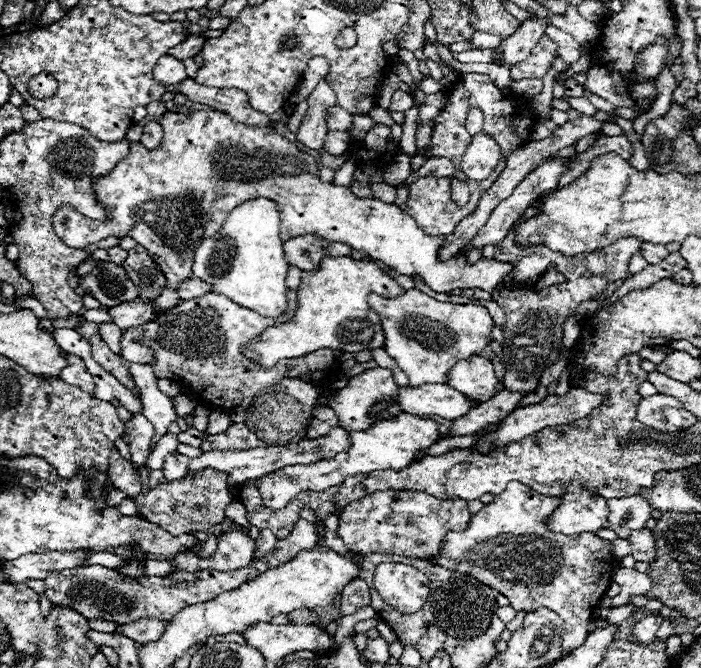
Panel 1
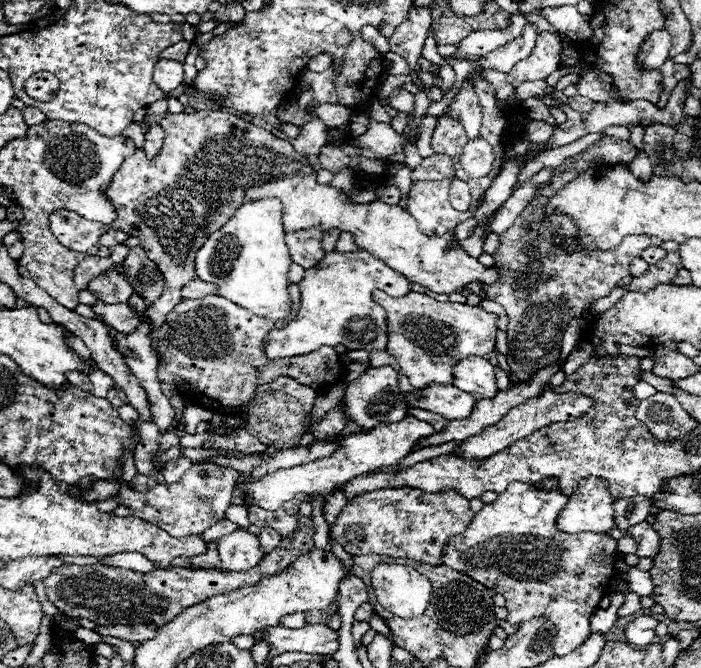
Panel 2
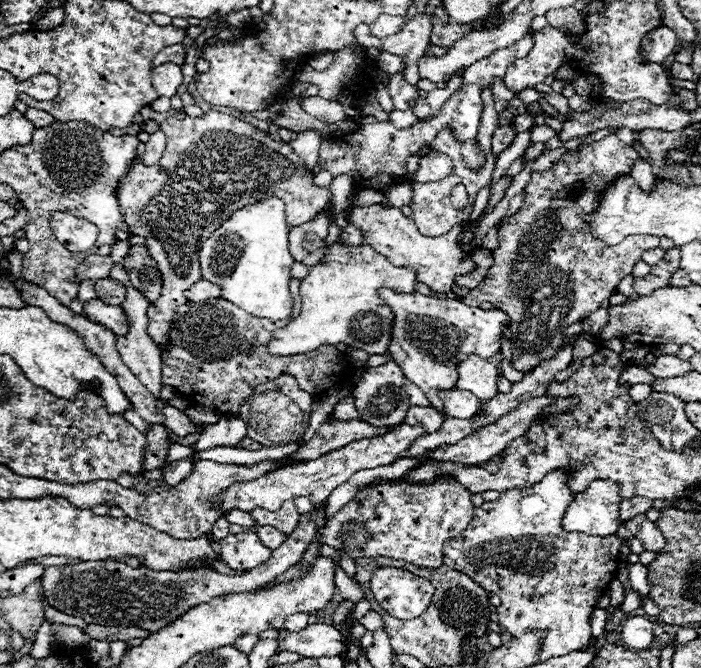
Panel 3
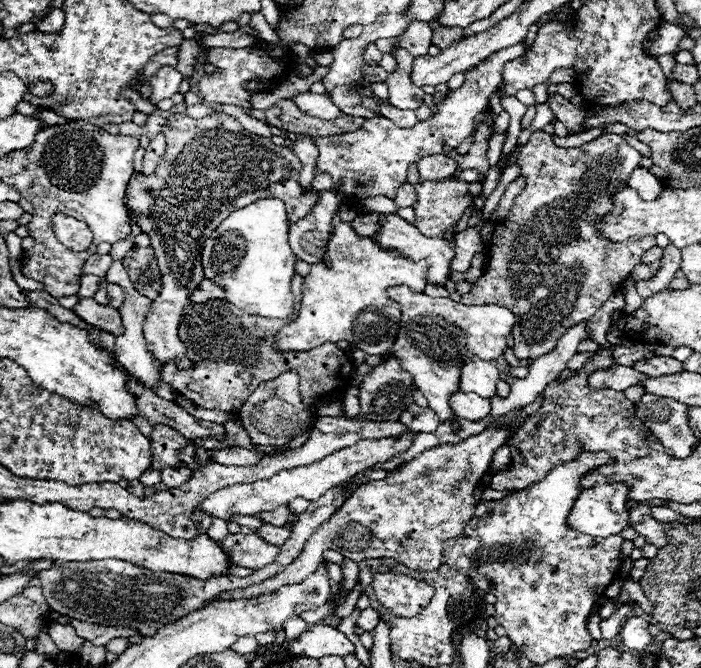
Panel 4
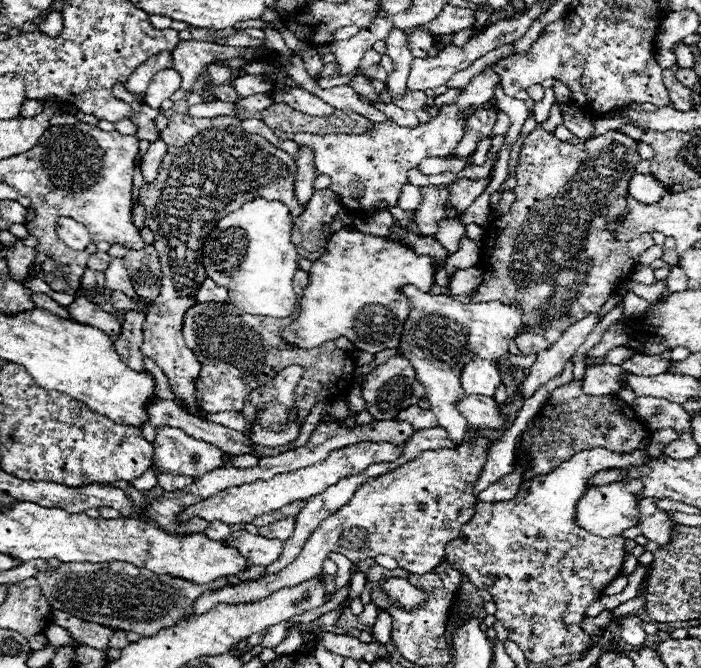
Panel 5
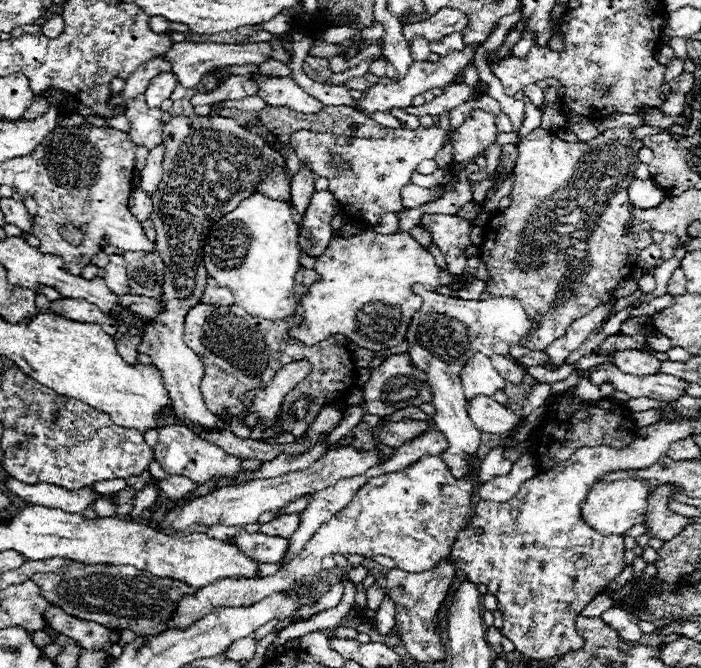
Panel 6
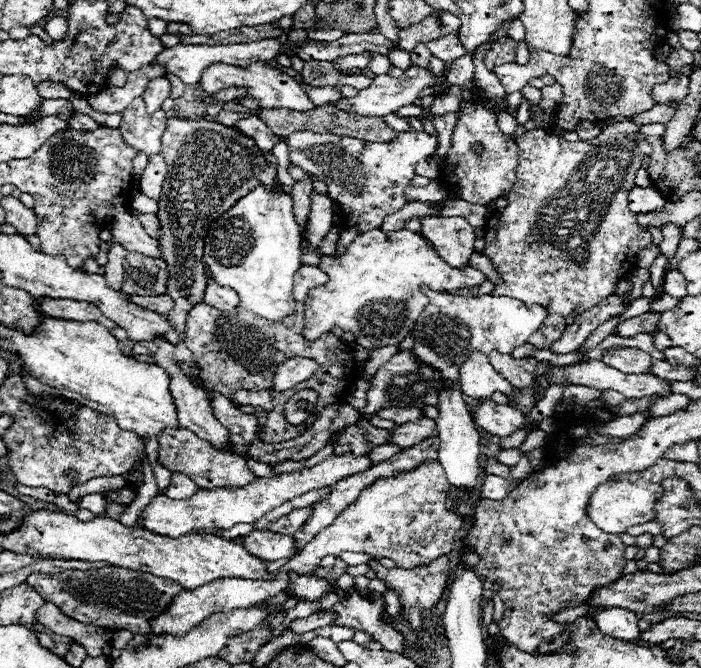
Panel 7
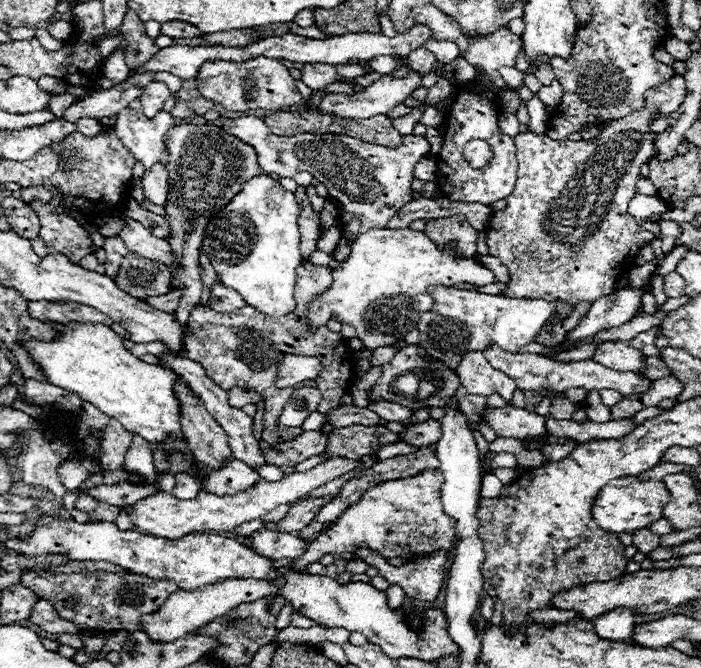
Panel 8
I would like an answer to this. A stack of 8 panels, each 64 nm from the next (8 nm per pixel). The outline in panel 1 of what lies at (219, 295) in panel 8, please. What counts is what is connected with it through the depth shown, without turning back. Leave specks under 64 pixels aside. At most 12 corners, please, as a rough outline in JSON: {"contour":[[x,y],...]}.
{"contour":[[188,278],[180,284],[182,300],[200,298],[210,292],[210,284]]}

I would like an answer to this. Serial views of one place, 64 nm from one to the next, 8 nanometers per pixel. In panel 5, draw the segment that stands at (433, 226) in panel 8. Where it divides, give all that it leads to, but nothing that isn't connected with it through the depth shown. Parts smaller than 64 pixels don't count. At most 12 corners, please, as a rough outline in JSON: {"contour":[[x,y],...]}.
{"contour":[[460,218],[438,222],[434,238],[446,248],[448,256],[458,250],[466,236]]}

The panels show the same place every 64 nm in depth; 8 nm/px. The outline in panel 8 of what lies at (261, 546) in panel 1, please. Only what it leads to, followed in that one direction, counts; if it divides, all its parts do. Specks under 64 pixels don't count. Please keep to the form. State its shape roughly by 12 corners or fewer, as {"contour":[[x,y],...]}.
{"contour":[[334,496],[296,500],[276,524],[278,532],[298,532]]}

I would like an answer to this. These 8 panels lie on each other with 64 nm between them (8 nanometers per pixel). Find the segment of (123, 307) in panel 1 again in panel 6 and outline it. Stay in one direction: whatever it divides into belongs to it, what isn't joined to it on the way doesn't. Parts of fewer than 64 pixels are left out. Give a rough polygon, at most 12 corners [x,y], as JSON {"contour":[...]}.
{"contour":[[54,300],[50,312],[76,322],[100,324],[114,336],[118,322],[98,306],[78,300]]}

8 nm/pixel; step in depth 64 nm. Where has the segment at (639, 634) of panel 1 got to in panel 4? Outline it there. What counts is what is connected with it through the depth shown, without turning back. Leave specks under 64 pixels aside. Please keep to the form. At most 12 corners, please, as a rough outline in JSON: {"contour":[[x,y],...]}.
{"contour":[[626,618],[620,630],[624,646],[646,650],[652,640],[648,622]]}

